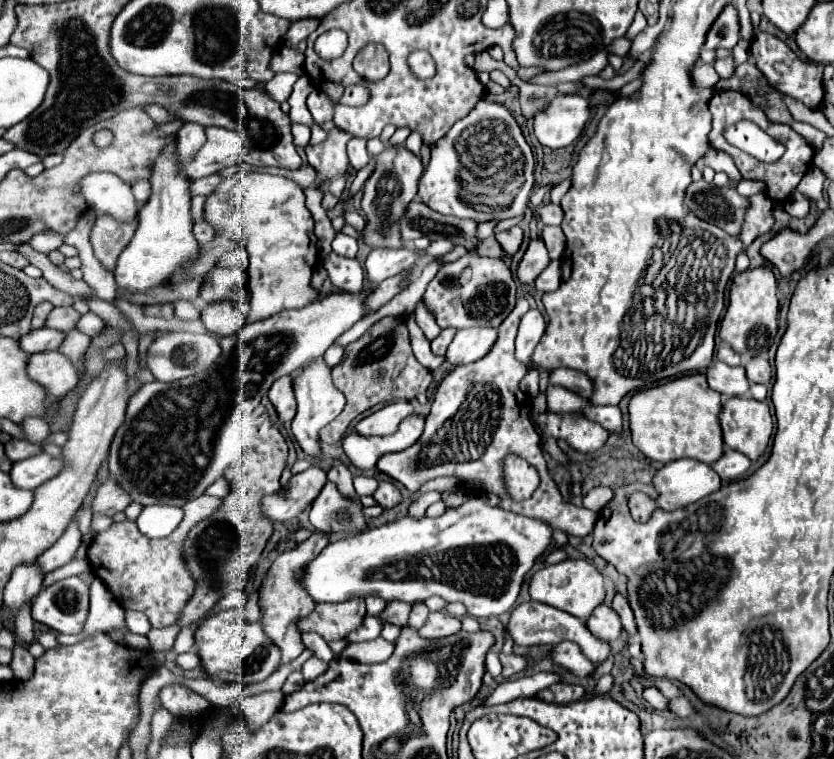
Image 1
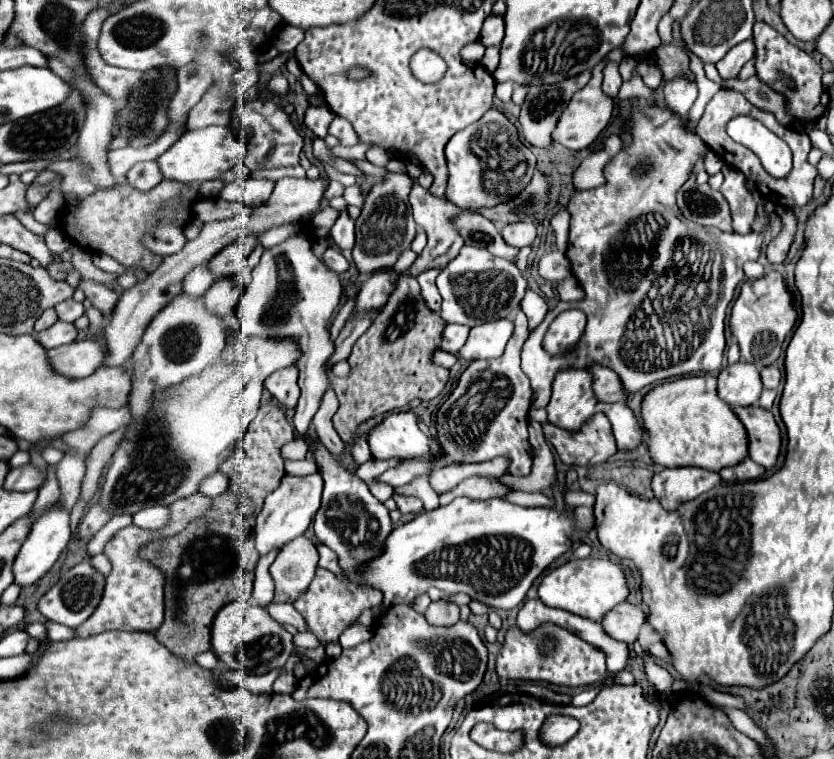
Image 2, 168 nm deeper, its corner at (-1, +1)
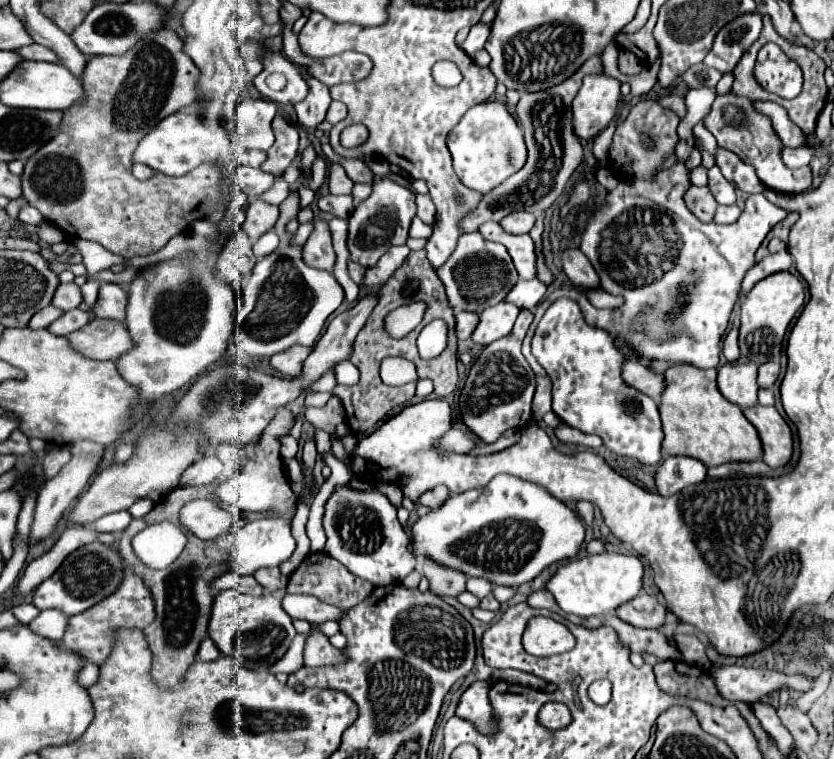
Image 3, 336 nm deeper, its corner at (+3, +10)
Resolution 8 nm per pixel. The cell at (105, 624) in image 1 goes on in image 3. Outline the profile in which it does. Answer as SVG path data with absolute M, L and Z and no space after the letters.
M18 604L18 606L12 606L10 612L16 616L18 622L22 624L30 624L36 616L38 616L38 608L34 604Z

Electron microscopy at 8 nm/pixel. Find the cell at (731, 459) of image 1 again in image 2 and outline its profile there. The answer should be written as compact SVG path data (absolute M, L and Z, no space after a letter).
M744 457L738 465L734 467L724 467L720 471L720 477L722 481L726 483L744 483L744 481L752 481L752 479L758 479L764 475L764 467L760 467L758 463L754 463L750 457Z

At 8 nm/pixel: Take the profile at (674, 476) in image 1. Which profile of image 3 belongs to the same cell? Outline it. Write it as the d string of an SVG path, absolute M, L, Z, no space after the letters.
M668 456L656 472L656 488L664 496L672 496L692 484L706 480L706 466L688 456Z

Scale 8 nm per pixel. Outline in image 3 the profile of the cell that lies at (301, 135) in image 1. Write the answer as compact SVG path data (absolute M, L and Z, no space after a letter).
M256 200L248 206L248 212L246 212L246 222L242 226L242 230L250 236L252 242L256 242L262 234L266 234L268 230L274 228L276 220L278 220L278 206L272 206L264 200Z

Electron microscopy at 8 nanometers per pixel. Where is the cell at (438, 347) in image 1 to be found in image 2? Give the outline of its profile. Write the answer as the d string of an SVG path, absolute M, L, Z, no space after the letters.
M446 325L444 333L442 333L442 343L440 349L448 351L448 353L458 353L460 347L464 345L466 337L468 337L468 327L466 325Z

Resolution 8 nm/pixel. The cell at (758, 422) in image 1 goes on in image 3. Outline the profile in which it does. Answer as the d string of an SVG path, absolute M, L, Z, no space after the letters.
M760 404L746 408L744 416L756 426L760 434L764 448L762 460L774 470L784 468L794 452L794 438L788 422L778 414L776 408L766 408Z

